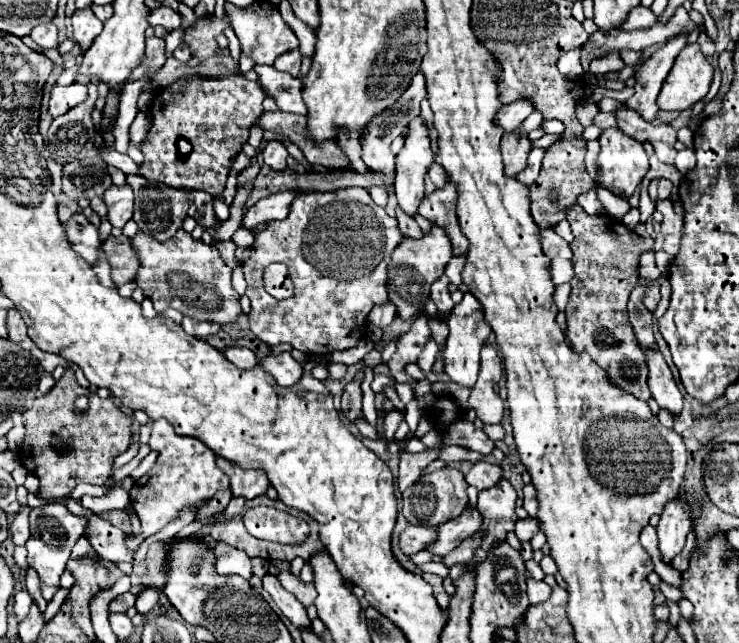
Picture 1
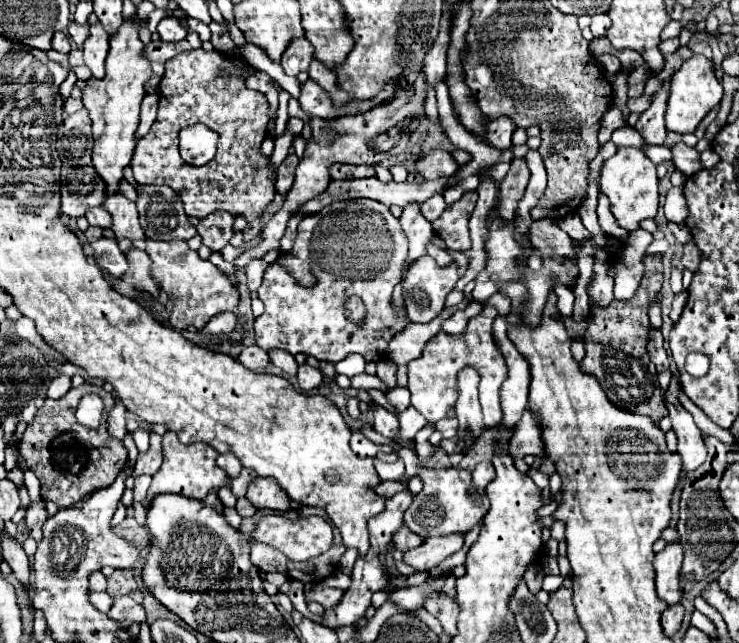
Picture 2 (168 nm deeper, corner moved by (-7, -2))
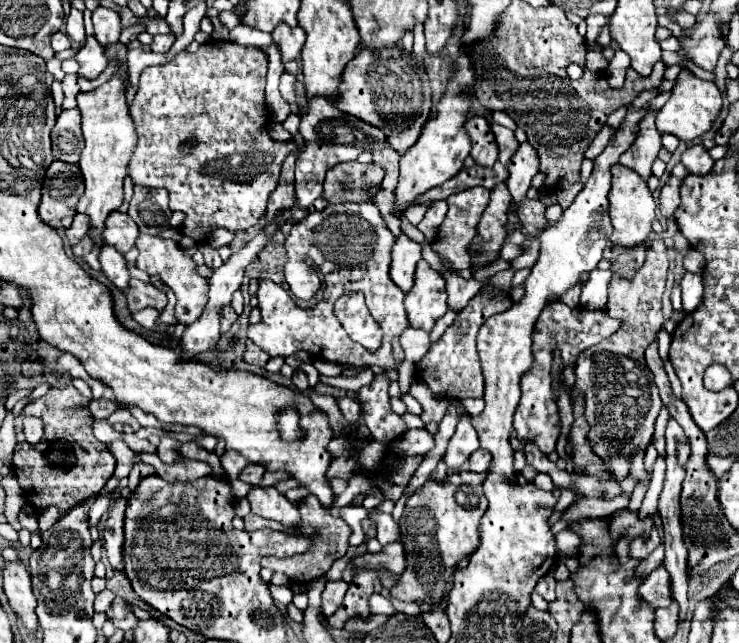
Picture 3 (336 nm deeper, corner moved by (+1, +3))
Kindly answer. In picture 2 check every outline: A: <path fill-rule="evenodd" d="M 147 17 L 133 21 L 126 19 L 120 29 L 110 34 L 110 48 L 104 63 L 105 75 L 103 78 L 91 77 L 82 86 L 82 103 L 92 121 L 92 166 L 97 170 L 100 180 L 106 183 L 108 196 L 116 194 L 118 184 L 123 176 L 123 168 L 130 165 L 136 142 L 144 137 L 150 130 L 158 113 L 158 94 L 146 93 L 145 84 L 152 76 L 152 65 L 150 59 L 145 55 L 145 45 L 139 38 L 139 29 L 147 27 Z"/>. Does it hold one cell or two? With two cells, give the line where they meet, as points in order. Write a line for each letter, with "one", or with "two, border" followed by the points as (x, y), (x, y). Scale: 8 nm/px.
A: two, border (146, 93), (142, 97), (139, 106), (139, 119), (135, 130), (135, 138), (137, 140)

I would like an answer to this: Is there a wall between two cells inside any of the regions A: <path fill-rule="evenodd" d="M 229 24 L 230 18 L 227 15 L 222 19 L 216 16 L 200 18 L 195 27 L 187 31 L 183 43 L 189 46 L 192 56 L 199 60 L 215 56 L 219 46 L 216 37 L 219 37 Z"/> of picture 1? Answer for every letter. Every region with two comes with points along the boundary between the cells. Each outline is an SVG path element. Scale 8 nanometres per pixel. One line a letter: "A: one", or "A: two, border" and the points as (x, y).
A: one

